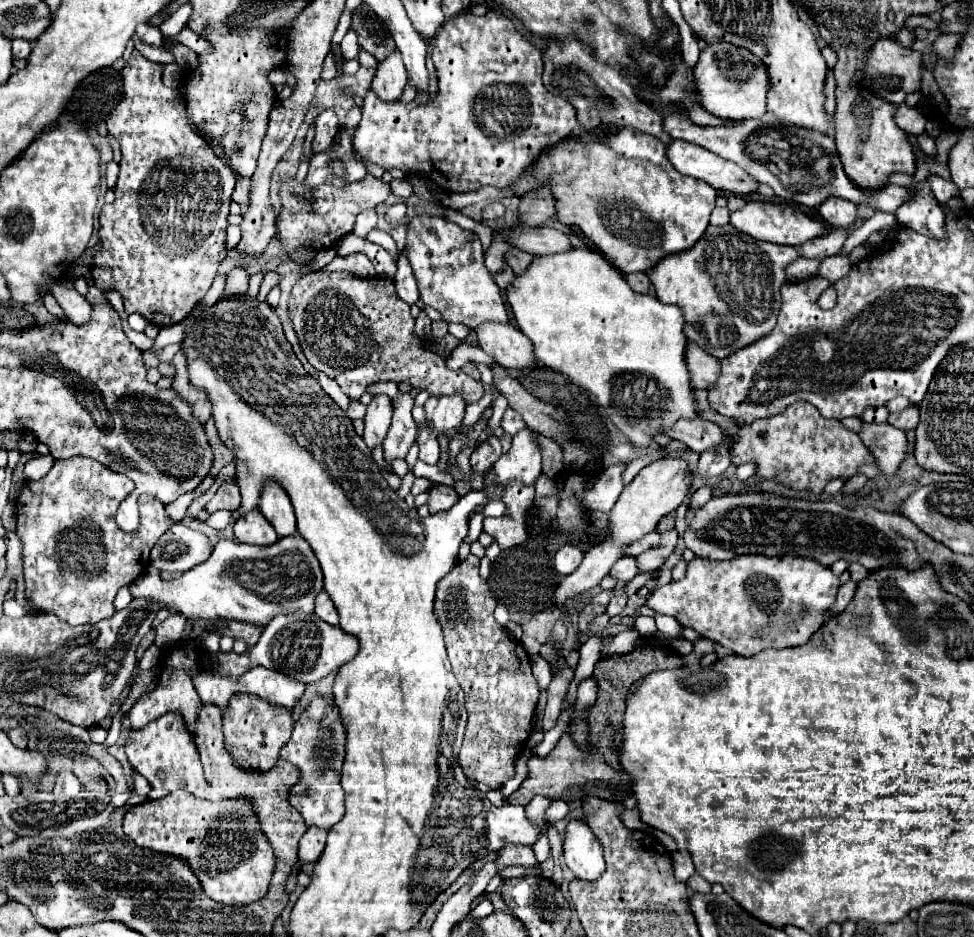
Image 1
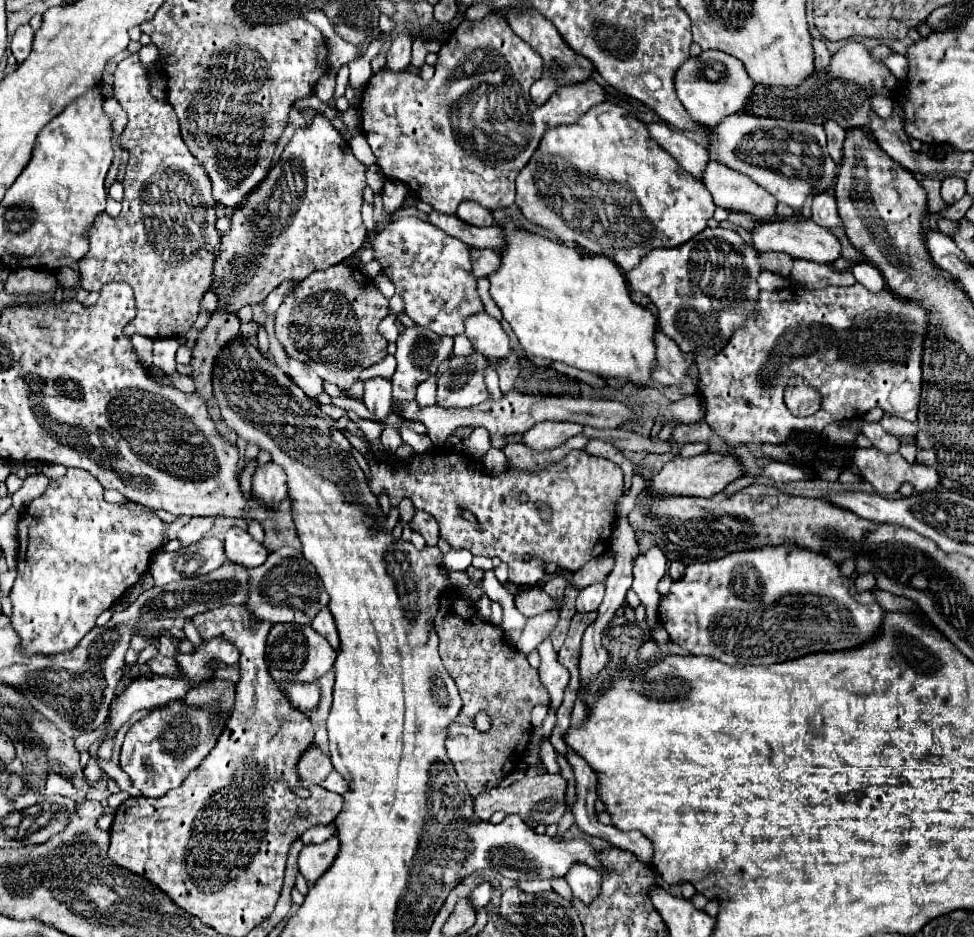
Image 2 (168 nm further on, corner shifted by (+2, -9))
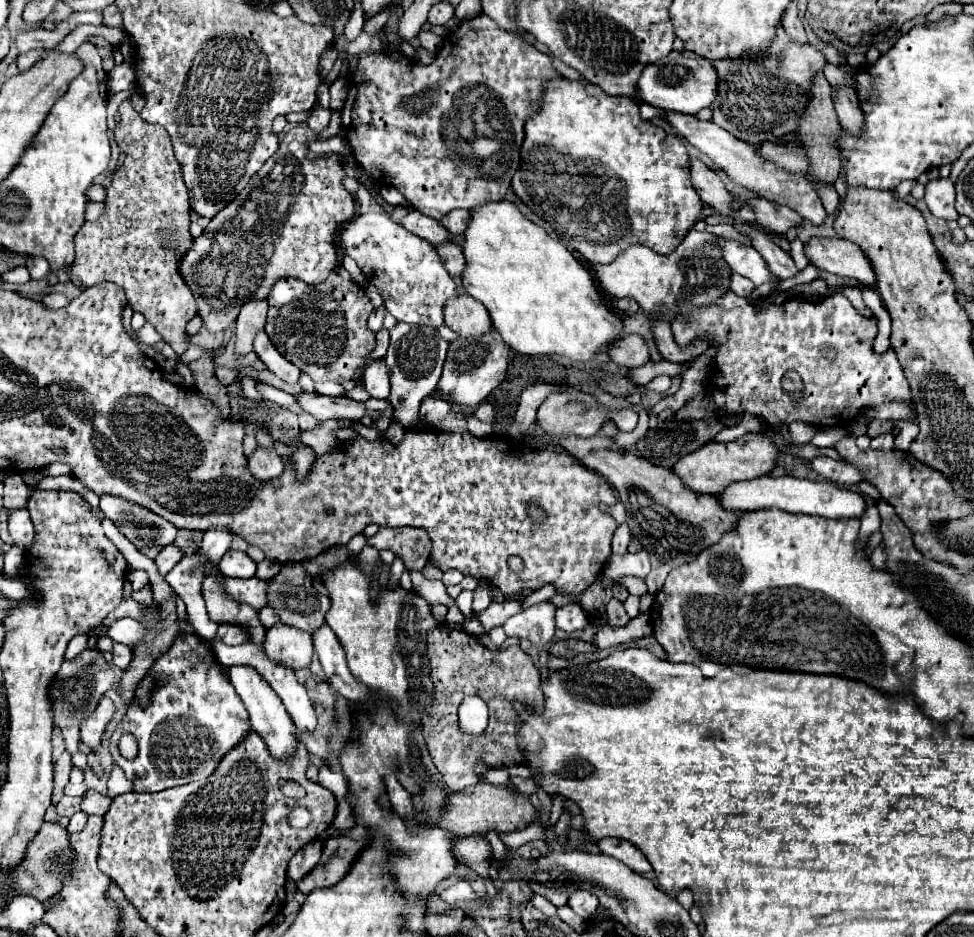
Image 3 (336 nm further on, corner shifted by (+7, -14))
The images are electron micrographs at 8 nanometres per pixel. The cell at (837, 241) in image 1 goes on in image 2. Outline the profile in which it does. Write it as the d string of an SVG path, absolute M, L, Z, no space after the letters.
M761 253L763 269L773 271L773 273L781 273L781 275L787 275L787 277L791 275L793 261L795 261L795 257L785 255L785 253Z

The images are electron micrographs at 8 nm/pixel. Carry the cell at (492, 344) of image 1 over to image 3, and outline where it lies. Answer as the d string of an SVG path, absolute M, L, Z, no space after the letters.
M460 294L444 304L444 324L464 338L478 338L492 326L486 308L470 294Z

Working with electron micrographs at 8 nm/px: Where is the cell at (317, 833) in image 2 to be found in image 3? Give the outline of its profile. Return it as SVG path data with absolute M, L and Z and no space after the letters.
M318 840L298 850L288 864L288 880L300 882L306 874L310 874L316 868L316 864L320 862L320 856L322 856L322 844Z

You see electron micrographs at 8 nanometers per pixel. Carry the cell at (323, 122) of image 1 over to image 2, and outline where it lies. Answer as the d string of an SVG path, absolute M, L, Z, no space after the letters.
M317 113L313 123L305 129L299 129L293 139L287 143L287 147L283 149L279 161L273 165L273 169L269 171L267 179L257 187L255 195L247 197L247 201L243 201L241 205L237 205L237 211L231 215L231 231L225 233L221 237L221 251L217 255L217 261L215 261L215 267L213 267L213 289L217 291L219 295L219 305L227 303L231 311L239 311L243 305L253 305L253 303L259 303L263 301L279 283L287 281L287 279L305 279L311 271L319 271L319 269L327 269L327 267L333 267L337 263L341 263L343 259L347 259L349 255L353 255L357 249L363 247L365 239L367 239L367 231L363 227L363 221L361 221L361 207L363 207L363 189L367 187L367 167L363 163L359 163L355 159L355 155L351 153L351 147L349 143L341 137L341 133L333 127L331 119L327 119L325 115Z

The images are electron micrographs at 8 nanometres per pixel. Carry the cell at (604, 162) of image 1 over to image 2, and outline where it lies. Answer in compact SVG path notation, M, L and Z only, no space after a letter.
M609 101L591 107L577 123L551 129L543 135L539 149L517 175L515 205L531 223L549 229L563 243L577 243L593 255L605 255L625 273L653 249L673 249L687 243L707 227L715 211L713 197L705 185L685 173L649 137L645 125L631 111Z

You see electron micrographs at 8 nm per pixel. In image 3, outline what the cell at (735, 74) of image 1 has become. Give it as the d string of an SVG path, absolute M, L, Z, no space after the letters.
M670 52L660 62L648 62L636 82L636 102L650 104L660 110L696 114L700 108L710 108L716 98L716 70L708 58L684 52Z

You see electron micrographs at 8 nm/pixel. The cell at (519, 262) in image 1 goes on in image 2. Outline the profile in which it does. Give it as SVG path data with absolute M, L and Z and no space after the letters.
M473 249L471 259L473 259L473 275L475 277L495 273L495 269L501 265L501 255L491 249Z

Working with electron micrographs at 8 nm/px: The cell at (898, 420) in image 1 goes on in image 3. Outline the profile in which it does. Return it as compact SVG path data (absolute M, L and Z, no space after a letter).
M872 420L872 422L868 424L866 436L876 438L876 436L880 436L880 434L892 432L892 428L894 428L894 422L892 422L892 420Z

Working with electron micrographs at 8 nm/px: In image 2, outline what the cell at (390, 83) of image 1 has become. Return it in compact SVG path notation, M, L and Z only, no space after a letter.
M399 35L391 49L387 51L387 63L385 63L385 71L389 73L401 73L407 71L411 61L411 39L407 35Z

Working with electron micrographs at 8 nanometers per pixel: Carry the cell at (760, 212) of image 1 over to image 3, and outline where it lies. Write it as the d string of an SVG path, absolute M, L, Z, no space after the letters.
M812 238L804 248L816 268L844 278L854 278L866 288L876 288L874 266L864 250L854 242L842 238Z

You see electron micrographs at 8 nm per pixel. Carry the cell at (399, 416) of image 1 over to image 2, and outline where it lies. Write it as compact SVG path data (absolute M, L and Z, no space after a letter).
M404 312L397 315L397 319L404 324L405 327L413 329L405 329L403 335L399 335L397 339L397 371L391 377L393 383L393 401L395 403L405 403L405 401L413 401L416 396L417 385L427 379L431 373L435 373L435 369L431 369L431 363L439 363L451 355L453 351L453 339L451 337L441 337L437 333L433 333L431 329L425 327L414 327L416 323L411 320Z

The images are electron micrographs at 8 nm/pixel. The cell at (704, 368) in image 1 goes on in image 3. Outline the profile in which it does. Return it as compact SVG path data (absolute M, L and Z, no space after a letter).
M624 334L616 342L612 342L612 346L608 346L606 352L616 364L628 366L628 368L644 366L650 358L648 346L646 346L644 338L638 334Z

